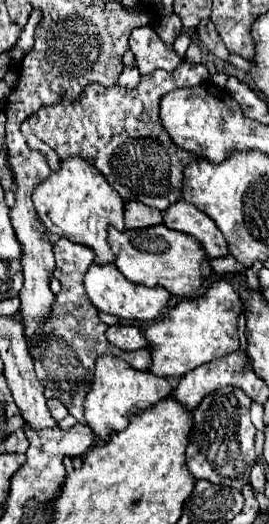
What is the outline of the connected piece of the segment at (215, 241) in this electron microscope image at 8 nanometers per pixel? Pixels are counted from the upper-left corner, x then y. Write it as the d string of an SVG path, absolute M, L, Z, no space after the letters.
M177 201L167 211L163 211L163 223L169 229L199 239L209 257L225 257L229 253L227 241L223 241L223 233L219 233L211 217L207 217L203 211L195 209L195 205L189 205L187 201Z

